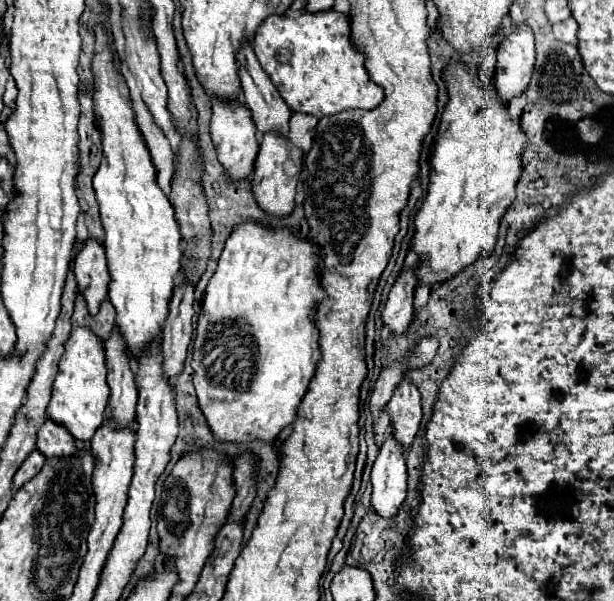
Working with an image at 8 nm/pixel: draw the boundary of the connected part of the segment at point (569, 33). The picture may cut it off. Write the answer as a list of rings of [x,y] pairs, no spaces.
[[[568,17],[566,21],[556,23],[556,25],[552,27],[552,31],[554,31],[554,35],[556,35],[558,41],[562,41],[562,43],[572,43],[572,45],[576,45],[576,29],[578,29],[578,25],[576,25],[576,21],[574,21],[572,17]]]

